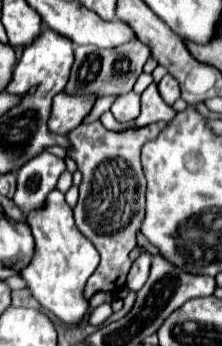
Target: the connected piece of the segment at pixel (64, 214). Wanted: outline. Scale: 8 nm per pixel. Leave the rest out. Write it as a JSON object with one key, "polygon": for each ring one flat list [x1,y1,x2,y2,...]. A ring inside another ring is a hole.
{"polygon":[[58,189,48,195,42,209,28,215,28,225,36,241,36,255,32,263,22,269,22,277,26,279,34,299,44,309,52,311,66,325,78,325,90,307,88,299,84,297,84,285,98,267,100,255,96,247,92,247,92,241,80,235,80,231,76,229,73,210,66,203,64,193,60,193]]}

